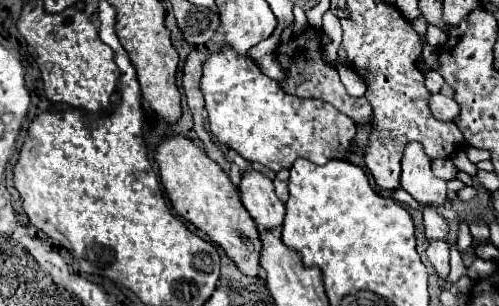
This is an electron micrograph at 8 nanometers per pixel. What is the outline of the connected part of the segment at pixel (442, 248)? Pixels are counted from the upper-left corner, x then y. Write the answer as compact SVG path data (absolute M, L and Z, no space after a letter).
M430 241L428 245L428 261L432 263L432 267L436 269L436 273L440 275L440 283L446 281L450 265L448 265L448 241Z

